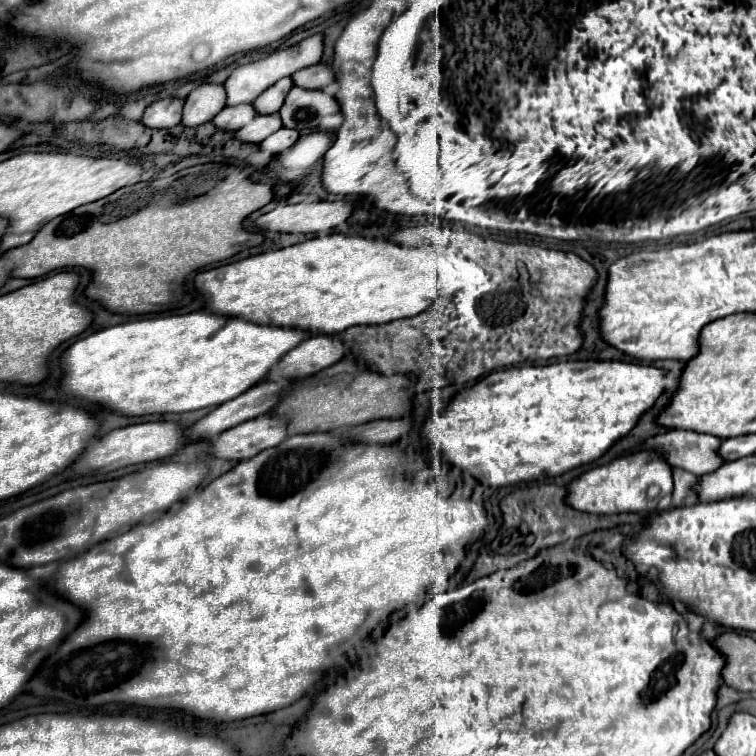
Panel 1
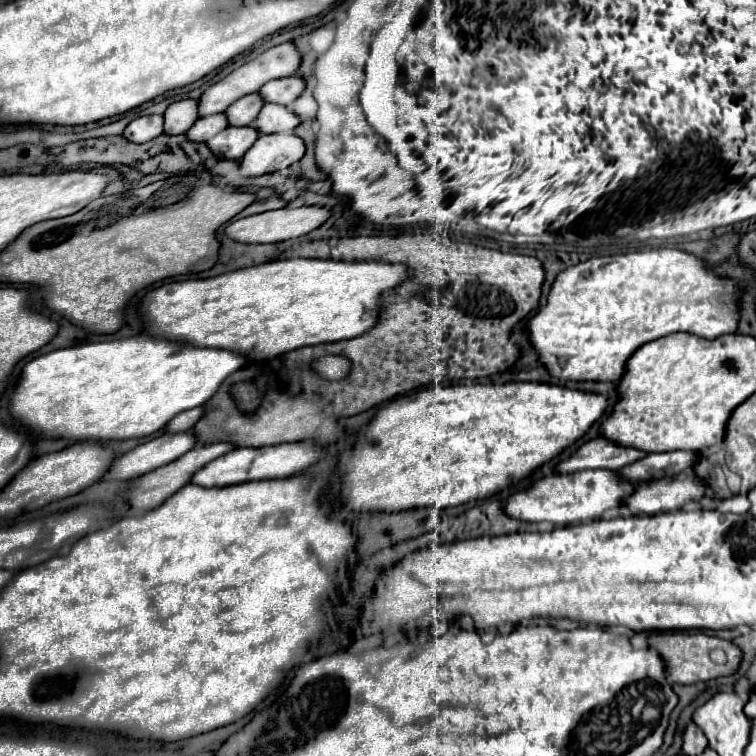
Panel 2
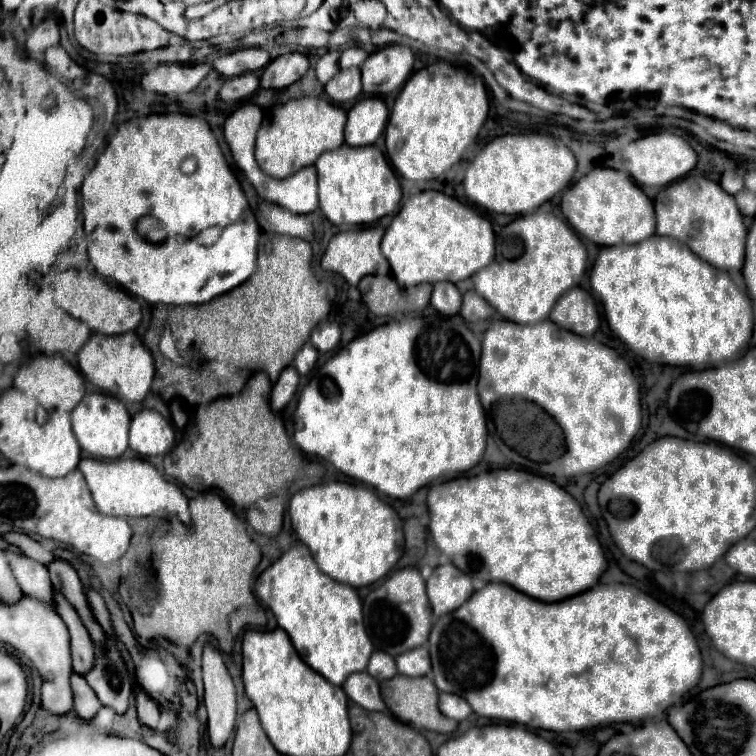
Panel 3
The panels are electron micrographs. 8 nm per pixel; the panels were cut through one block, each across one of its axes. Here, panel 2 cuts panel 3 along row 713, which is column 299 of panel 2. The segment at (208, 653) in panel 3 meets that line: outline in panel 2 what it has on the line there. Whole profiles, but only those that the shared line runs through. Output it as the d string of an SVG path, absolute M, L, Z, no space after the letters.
M300 206L300 208L280 208L280 210L270 210L270 212L262 212L262 214L254 214L242 220L236 220L232 224L228 224L226 228L226 236L238 242L254 242L254 244L266 244L266 242L282 242L282 240L290 240L290 238L298 238L304 236L312 230L316 230L318 226L322 226L326 220L330 218L330 210L324 206Z

